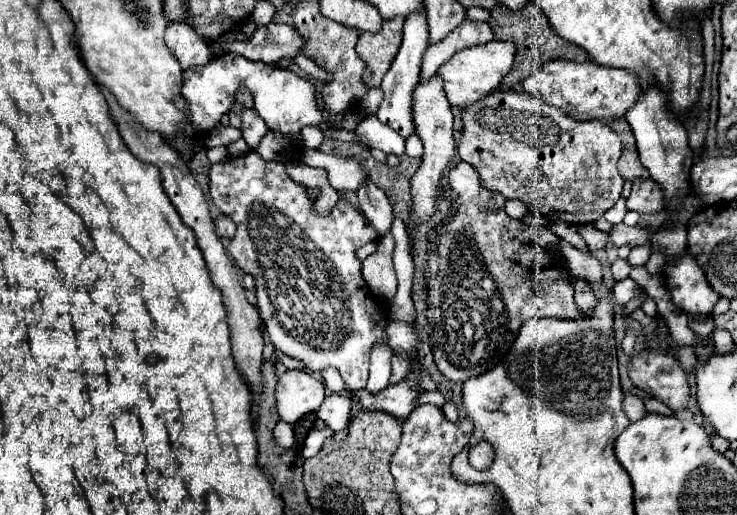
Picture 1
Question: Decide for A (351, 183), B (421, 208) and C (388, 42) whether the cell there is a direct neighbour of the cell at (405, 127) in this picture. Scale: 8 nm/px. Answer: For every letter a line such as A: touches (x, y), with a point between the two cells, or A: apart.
A: apart
B: touches (412, 106)
C: touches (397, 52)

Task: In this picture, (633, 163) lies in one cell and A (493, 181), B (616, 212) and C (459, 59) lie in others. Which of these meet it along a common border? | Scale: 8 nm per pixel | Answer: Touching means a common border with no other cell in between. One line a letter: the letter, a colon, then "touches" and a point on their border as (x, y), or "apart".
A: touches (617, 167)
B: apart
C: apart

